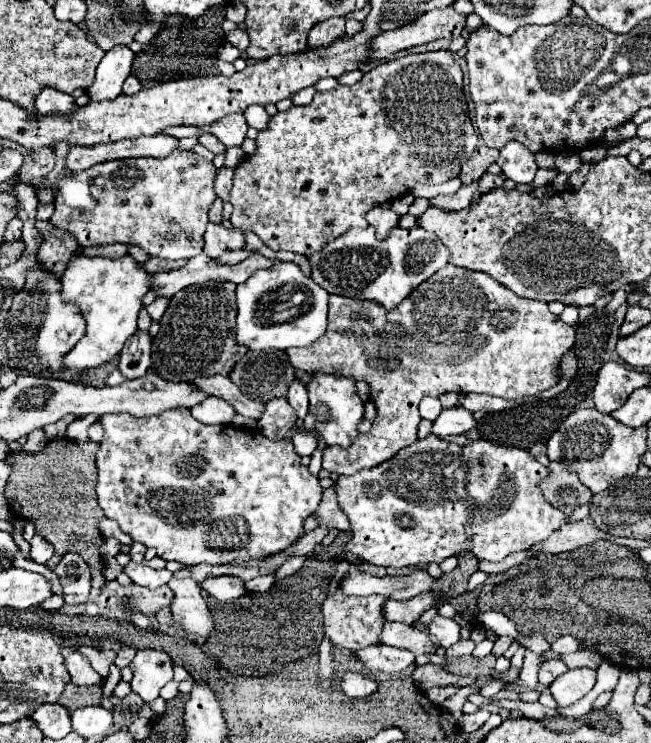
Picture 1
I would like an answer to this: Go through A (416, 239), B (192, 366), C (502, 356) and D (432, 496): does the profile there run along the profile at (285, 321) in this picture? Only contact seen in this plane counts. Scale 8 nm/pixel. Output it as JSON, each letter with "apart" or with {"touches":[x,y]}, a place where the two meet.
{"A":{"touches":[320,285]},"B":{"touches":[235,321]},"C":{"touches":[322,334]},"D":"apart"}

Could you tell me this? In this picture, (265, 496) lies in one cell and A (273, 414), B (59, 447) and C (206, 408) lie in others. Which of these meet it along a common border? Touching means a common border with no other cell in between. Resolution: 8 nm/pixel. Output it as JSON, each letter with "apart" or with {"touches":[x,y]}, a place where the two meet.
{"A":{"touches":[267,437]},"B":{"touches":[95,481]},"C":{"touches":[205,423]}}

